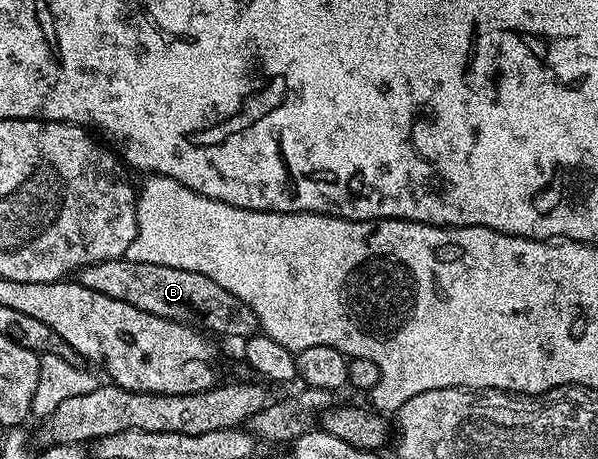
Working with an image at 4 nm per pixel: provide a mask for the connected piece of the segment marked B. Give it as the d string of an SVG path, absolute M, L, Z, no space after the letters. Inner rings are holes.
M125 257L109 259L87 265L76 273L76 281L95 290L96 293L106 294L117 298L129 305L137 306L141 310L165 317L168 320L191 322L195 316L227 315L227 324L221 330L231 336L248 338L256 335L259 330L257 315L241 299L235 298L223 290L217 282L207 278L198 271L181 270L173 266L160 266L159 263L135 262Z

